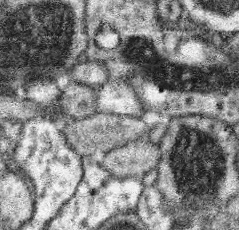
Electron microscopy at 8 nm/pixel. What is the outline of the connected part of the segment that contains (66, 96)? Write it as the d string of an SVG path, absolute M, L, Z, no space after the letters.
M71 80L61 96L65 113L74 119L92 116L97 112L97 89L98 87Z

